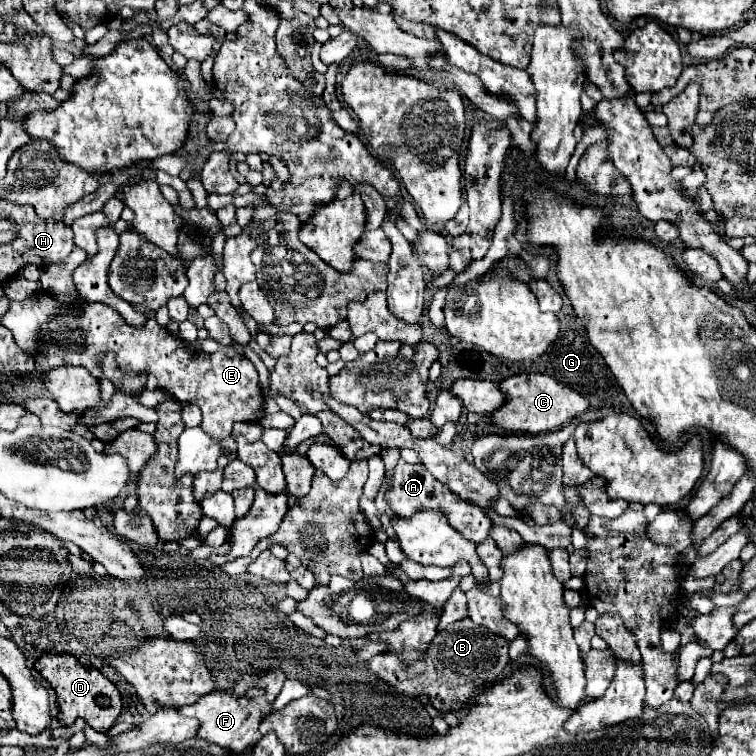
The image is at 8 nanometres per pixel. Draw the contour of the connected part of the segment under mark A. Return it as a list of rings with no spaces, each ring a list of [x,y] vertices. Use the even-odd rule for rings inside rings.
[[[399,459],[399,463],[393,469],[393,475],[389,479],[391,489],[387,491],[385,499],[389,503],[389,511],[395,517],[411,517],[421,509],[437,509],[441,511],[449,525],[459,531],[465,539],[473,541],[473,543],[481,543],[489,537],[489,527],[491,527],[491,519],[485,515],[485,511],[469,501],[463,501],[457,493],[453,493],[447,485],[443,485],[441,481],[437,481],[423,465],[409,465],[403,459]]]

